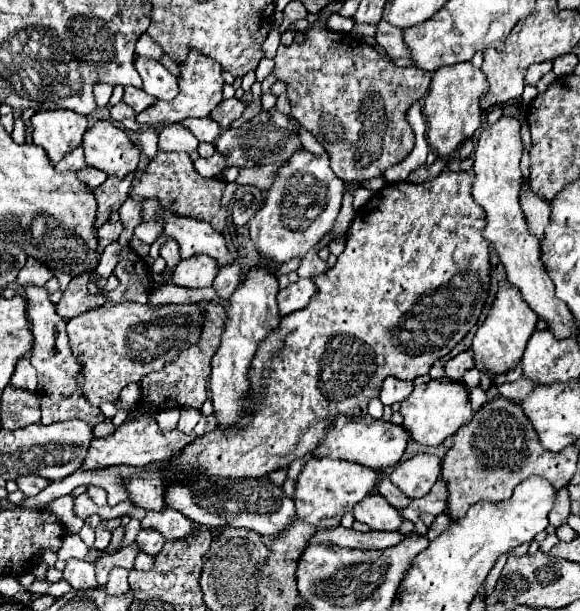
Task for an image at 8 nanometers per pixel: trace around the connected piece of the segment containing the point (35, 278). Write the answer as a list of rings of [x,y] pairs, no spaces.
[[[28,257],[26,265],[20,269],[20,273],[18,273],[18,277],[16,277],[16,283],[22,285],[22,287],[24,287],[24,285],[44,287],[48,279],[52,279],[50,269],[46,269],[46,265],[42,265],[38,259]]]

